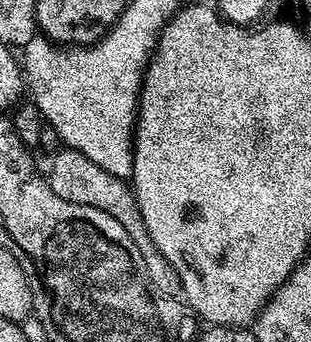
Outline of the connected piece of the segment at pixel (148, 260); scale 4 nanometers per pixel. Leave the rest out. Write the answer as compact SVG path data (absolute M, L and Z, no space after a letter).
M63 147L54 154L49 170L49 180L53 191L57 191L57 195L61 195L61 199L85 207L95 207L97 211L105 211L109 215L113 215L113 219L117 219L117 223L121 223L121 227L125 227L125 231L129 231L133 243L137 243L137 251L141 251L141 259L145 259L147 278L153 283L153 287L157 287L157 291L161 291L172 299L178 298L182 294L183 284L177 271L169 263L169 259L165 259L165 255L161 255L161 251L157 251L151 233L145 229L145 223L141 219L141 211L135 202L135 191L124 178L109 175L109 171L97 167L97 163L93 163L93 159L85 159L85 155L81 155L81 151Z

